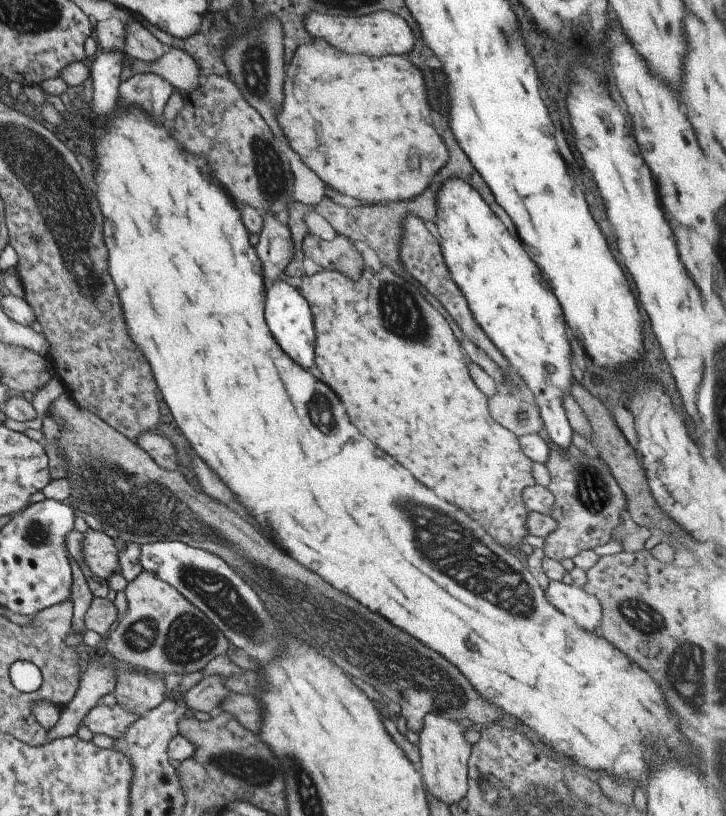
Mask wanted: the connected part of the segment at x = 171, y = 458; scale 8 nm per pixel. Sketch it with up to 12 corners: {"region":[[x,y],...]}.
{"region":[[141,433],[136,442],[160,468],[176,471],[178,453],[172,441]]}

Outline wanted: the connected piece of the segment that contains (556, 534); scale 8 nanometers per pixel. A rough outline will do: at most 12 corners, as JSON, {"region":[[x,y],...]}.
{"region":[[548,434],[545,460],[561,562],[610,542],[627,498],[610,466]]}

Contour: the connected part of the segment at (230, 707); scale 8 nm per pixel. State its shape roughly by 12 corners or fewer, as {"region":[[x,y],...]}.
{"region":[[230,694],[220,712],[231,712],[250,732],[262,730],[262,704]]}

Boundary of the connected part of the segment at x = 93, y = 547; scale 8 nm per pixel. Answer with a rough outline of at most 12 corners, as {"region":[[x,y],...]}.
{"region":[[90,528],[84,535],[85,561],[104,580],[121,572],[122,546]]}

